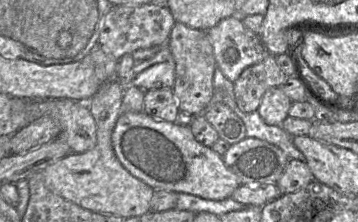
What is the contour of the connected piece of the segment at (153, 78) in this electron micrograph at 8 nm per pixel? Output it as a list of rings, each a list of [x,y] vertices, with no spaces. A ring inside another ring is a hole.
[[[167,45],[152,58],[135,62],[129,73],[128,84],[143,91],[172,89],[175,81],[175,61]]]

